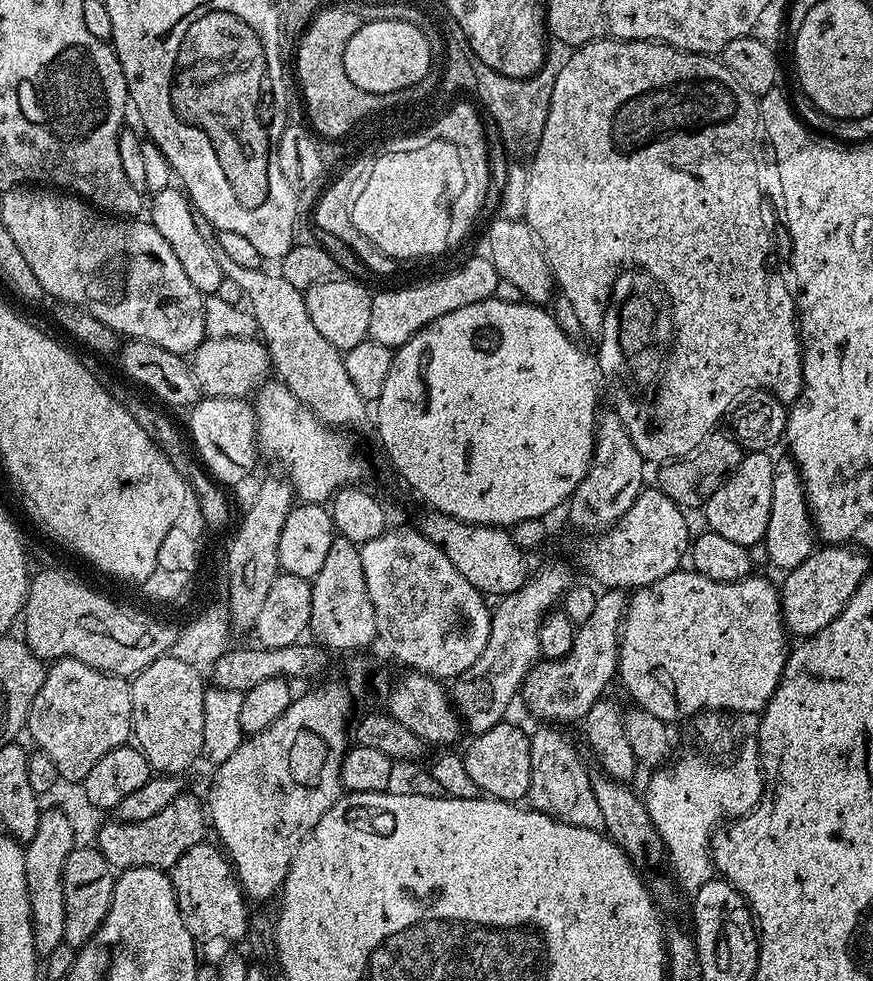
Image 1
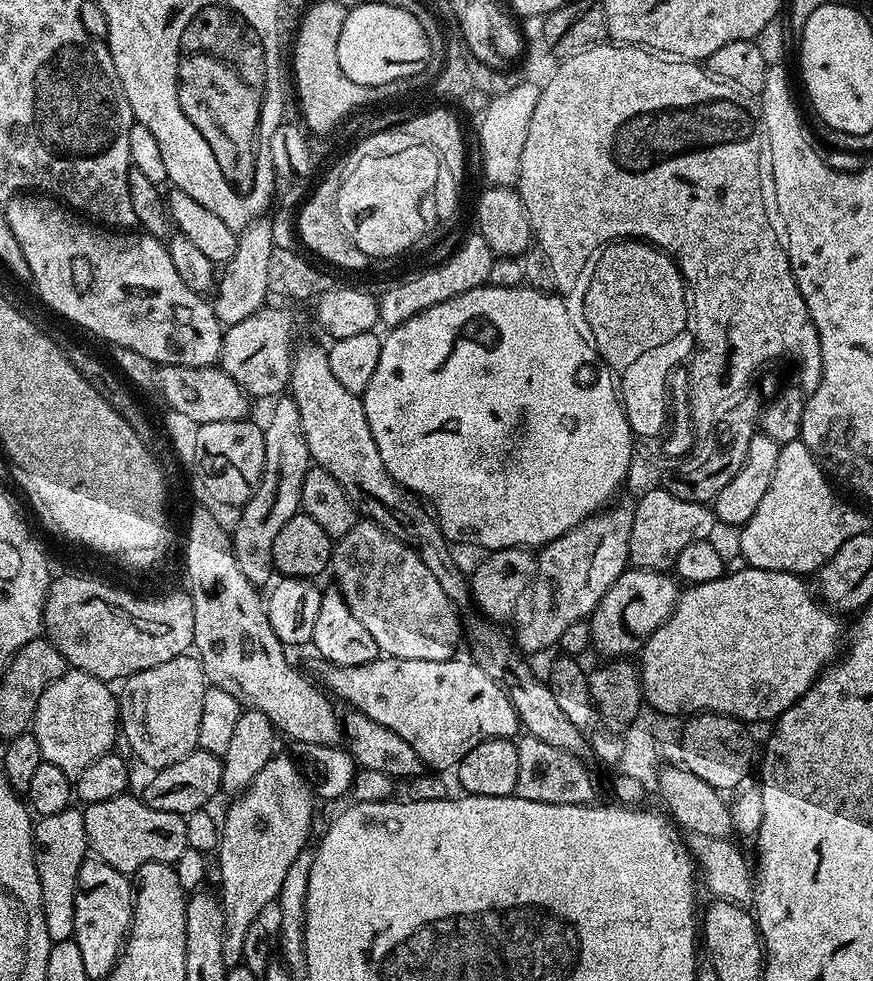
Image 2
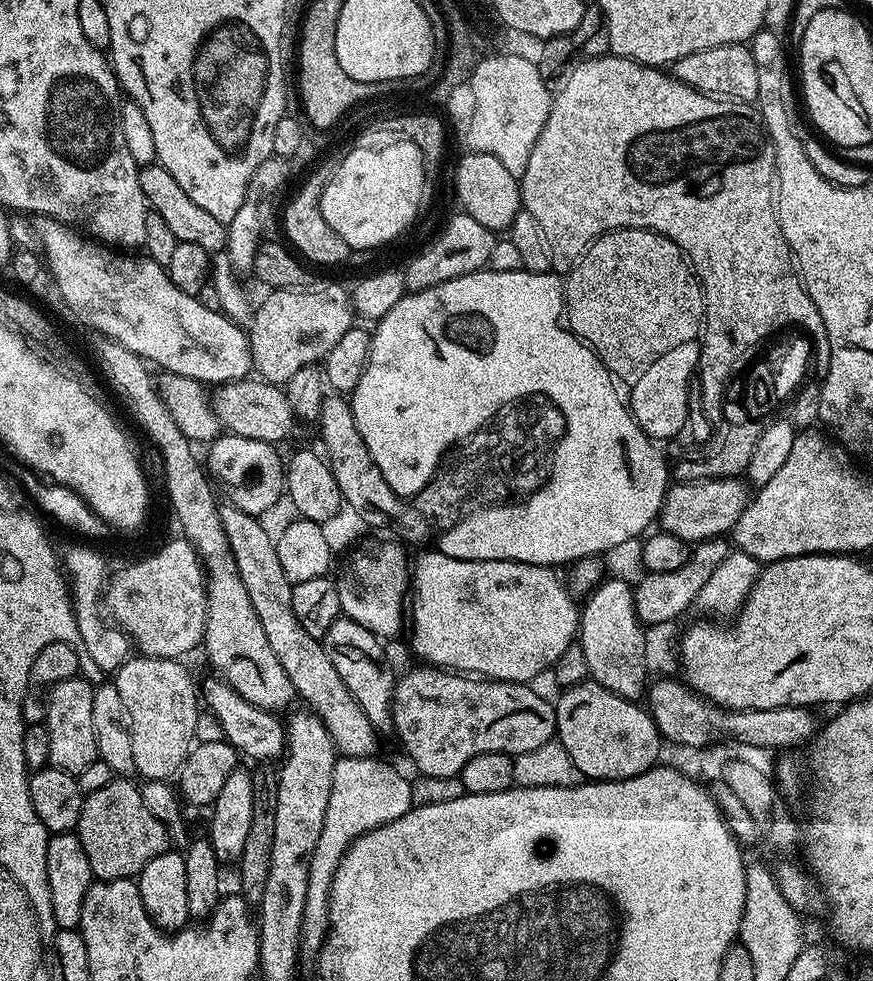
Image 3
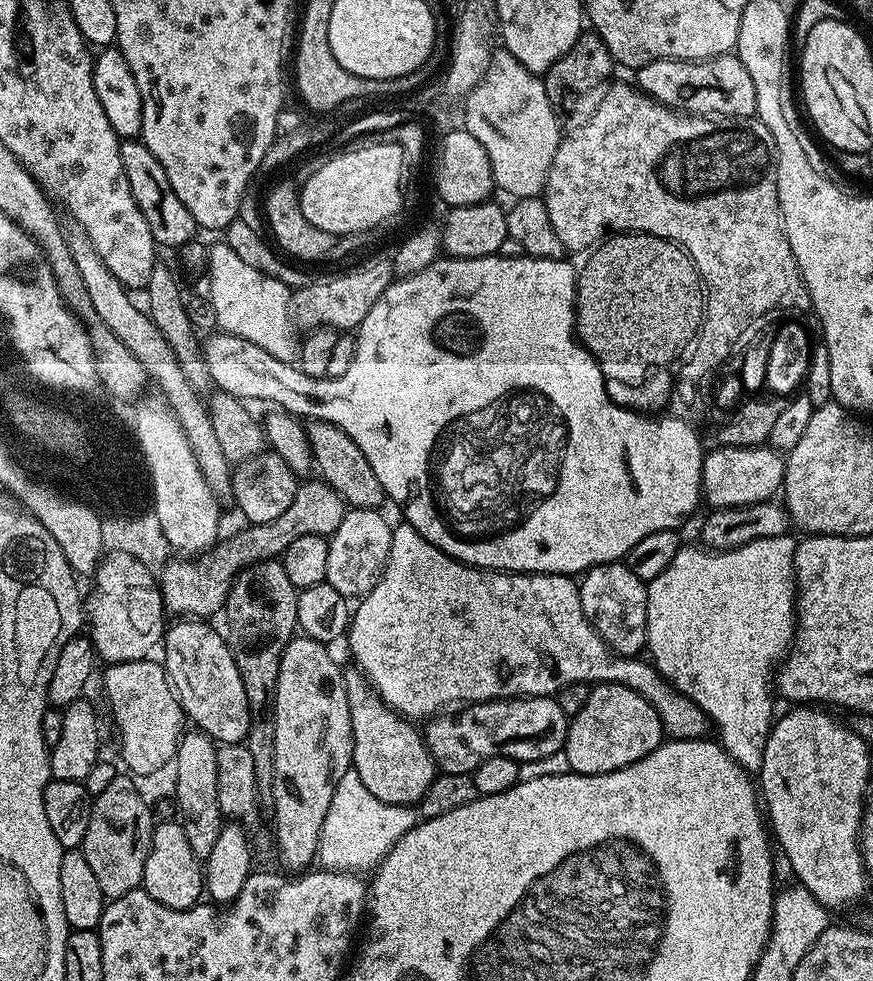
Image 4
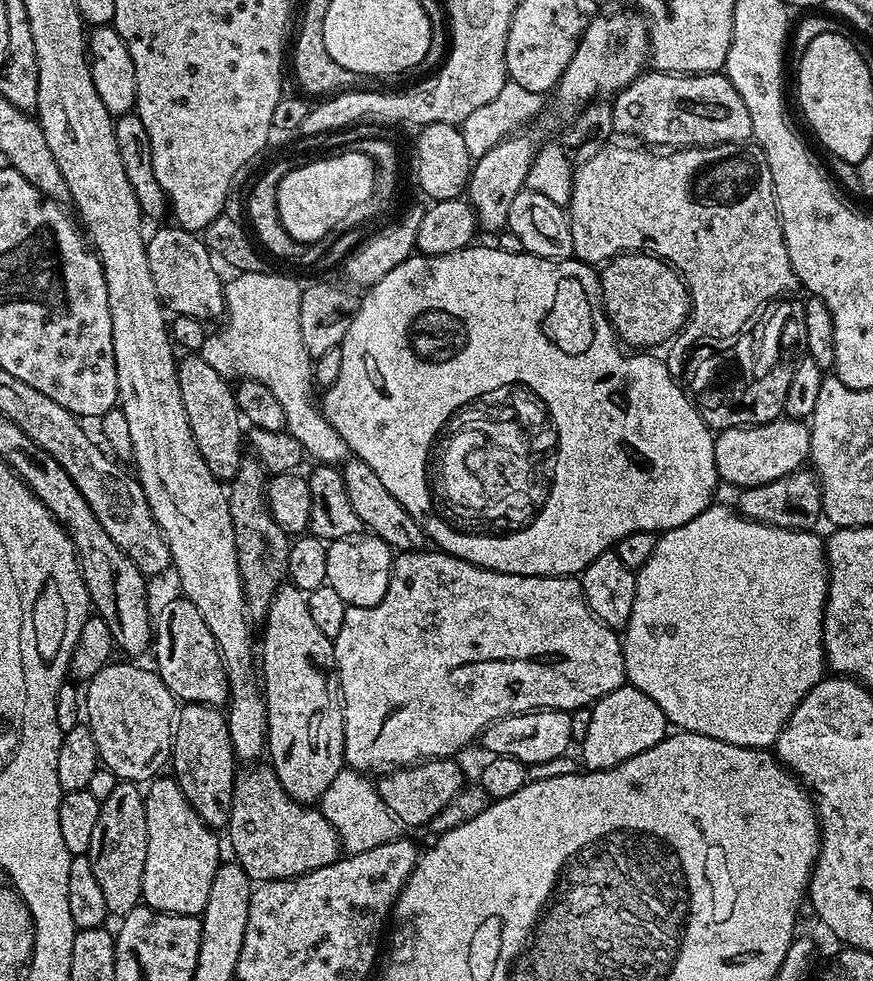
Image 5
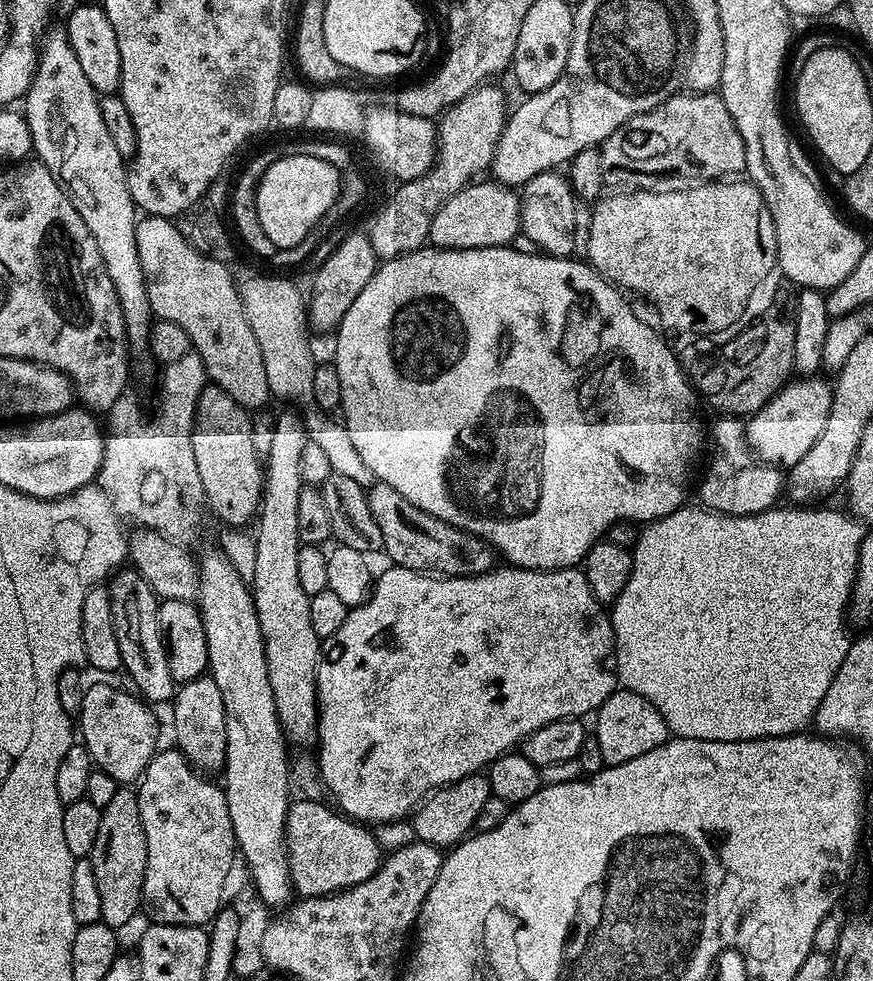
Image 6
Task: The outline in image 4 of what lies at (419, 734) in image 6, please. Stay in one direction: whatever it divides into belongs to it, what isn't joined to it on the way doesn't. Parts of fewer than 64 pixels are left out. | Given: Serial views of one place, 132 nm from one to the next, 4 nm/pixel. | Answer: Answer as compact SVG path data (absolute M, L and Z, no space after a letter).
M396 524L392 529L390 538L389 558L385 564L380 580L355 605L350 616L350 627L346 633L348 648L352 651L355 667L359 668L368 681L372 683L378 695L388 704L388 707L400 713L401 716L413 721L424 722L437 714L443 713L451 704L469 705L478 704L482 700L509 700L512 696L550 696L555 697L566 686L571 684L621 684L634 694L642 694L650 706L660 715L660 721L665 733L673 740L699 740L707 737L710 732L710 721L701 708L690 698L681 694L662 673L644 658L629 658L618 656L602 642L602 638L592 623L586 618L580 601L580 585L572 576L561 576L554 572L498 572L487 568L473 568L471 564L463 564L453 556L445 554L441 548L429 542L427 535L419 532L412 524Z

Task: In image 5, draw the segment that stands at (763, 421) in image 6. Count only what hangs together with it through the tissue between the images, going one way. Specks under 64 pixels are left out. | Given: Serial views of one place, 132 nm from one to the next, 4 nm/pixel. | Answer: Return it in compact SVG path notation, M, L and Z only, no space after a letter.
M781 418L770 422L769 424L755 424L752 428L725 428L714 439L714 466L716 467L717 477L721 481L724 480L728 484L733 484L736 490L743 490L750 486L762 486L766 482L774 482L774 478L782 478L786 474L791 472L799 472L805 467L806 461L809 459L808 451L810 450L810 428L807 423L799 420L790 420L787 418Z

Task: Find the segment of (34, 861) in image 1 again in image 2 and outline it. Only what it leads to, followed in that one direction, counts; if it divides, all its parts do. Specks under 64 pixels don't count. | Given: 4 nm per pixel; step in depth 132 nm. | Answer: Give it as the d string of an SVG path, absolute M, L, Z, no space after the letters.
M70 806L58 814L39 817L32 829L32 845L36 847L36 869L42 888L46 934L50 934L53 942L70 940L74 930L74 894L78 870L90 852L83 811L79 807Z

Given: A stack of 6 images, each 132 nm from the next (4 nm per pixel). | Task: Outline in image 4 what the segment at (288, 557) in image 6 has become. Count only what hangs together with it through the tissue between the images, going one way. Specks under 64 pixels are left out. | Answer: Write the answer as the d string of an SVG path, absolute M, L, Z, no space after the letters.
M303 634L292 636L284 647L281 656L281 666L278 667L278 682L276 703L274 711L274 780L273 780L273 804L270 815L276 819L276 848L280 851L280 860L289 868L292 874L300 874L313 867L320 850L320 835L322 834L322 822L326 818L326 810L330 810L330 798L334 798L334 790L338 790L338 782L342 782L342 774L346 774L352 768L352 723L350 722L350 702L346 698L346 686L344 685L344 673L341 665L336 665L336 660L331 656L329 645L320 644L316 640Z

